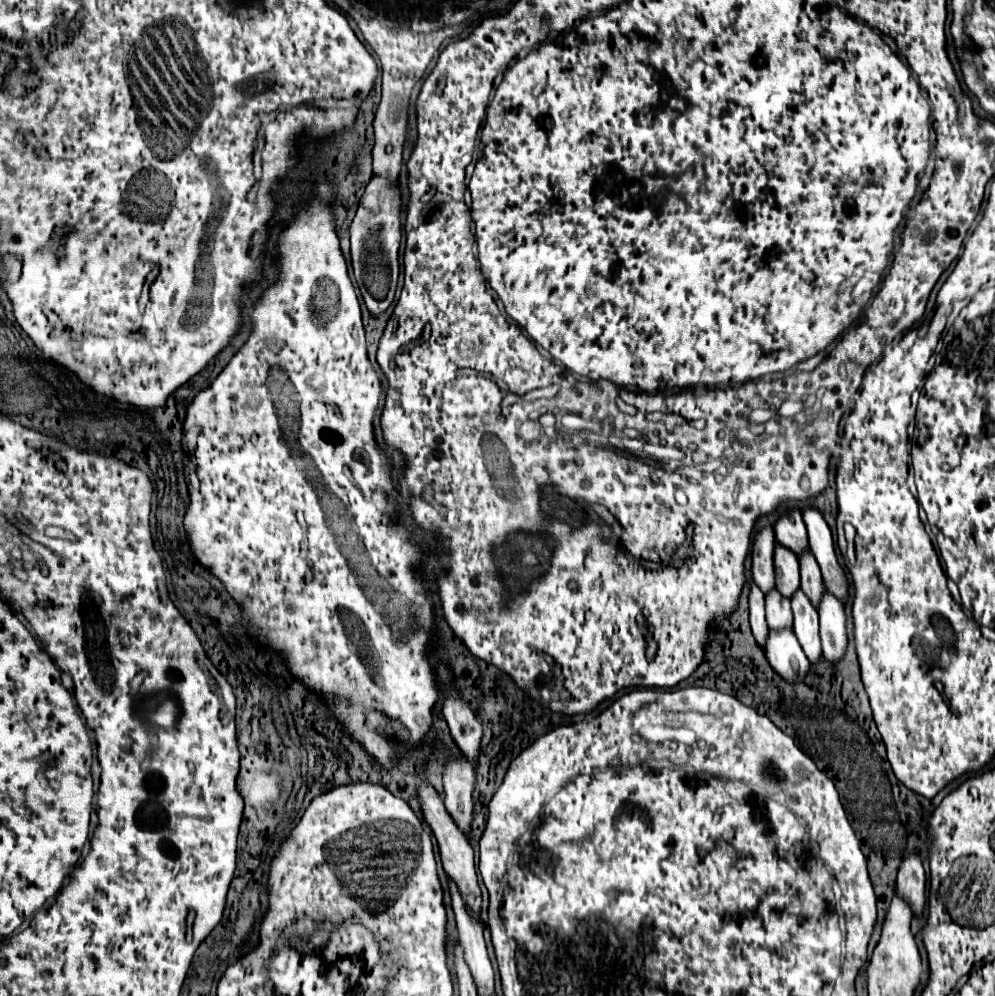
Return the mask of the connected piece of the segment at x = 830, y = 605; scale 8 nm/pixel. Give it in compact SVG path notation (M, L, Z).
M824 592L818 614L820 614L820 638L824 658L836 664L844 656L844 650L848 646L844 608L838 598L834 598L830 592Z

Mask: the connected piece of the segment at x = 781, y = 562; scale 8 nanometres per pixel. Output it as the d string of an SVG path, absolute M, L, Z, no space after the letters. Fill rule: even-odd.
M776 546L774 550L774 568L776 568L776 590L786 598L792 598L800 588L800 568L796 556L784 546Z

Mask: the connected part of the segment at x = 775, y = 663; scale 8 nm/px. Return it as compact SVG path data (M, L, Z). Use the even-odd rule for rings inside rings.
M770 630L766 642L766 658L772 670L788 682L800 682L800 678L808 674L810 662L792 630Z

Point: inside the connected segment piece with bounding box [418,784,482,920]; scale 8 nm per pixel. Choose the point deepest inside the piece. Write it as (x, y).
(457, 855)

